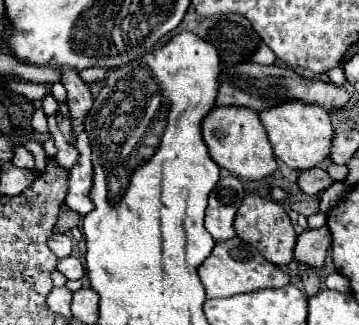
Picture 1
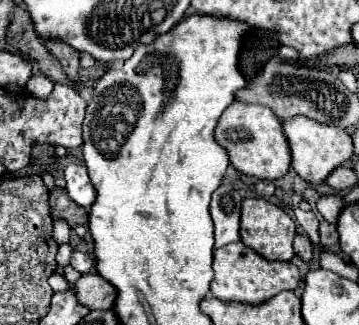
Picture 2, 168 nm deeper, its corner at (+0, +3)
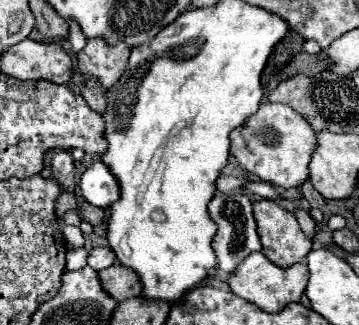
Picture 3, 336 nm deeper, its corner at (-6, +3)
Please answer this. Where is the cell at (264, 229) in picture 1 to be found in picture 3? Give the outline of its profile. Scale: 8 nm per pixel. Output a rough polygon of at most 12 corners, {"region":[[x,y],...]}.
{"region":[[254,202],[262,254],[280,268],[304,262],[312,242],[294,214]]}

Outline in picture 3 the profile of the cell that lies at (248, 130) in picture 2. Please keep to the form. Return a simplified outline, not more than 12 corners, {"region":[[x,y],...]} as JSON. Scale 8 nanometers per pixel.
{"region":[[266,102],[230,134],[240,168],[280,188],[308,178],[314,130]]}

